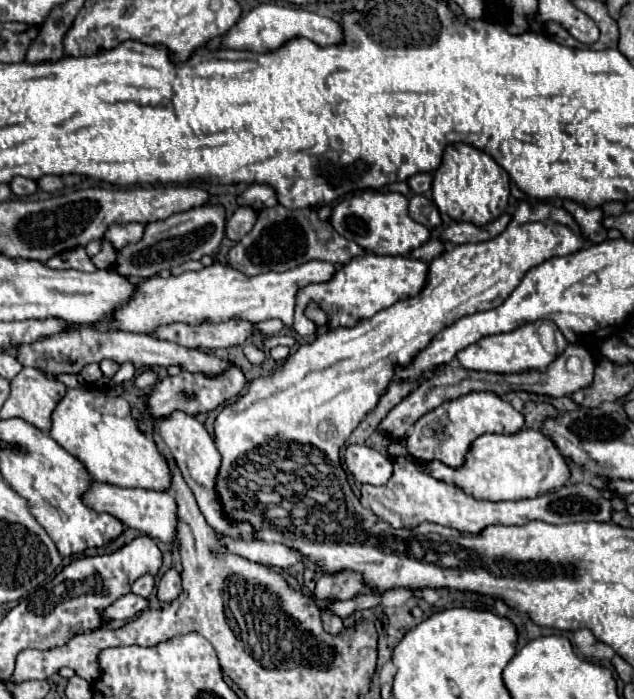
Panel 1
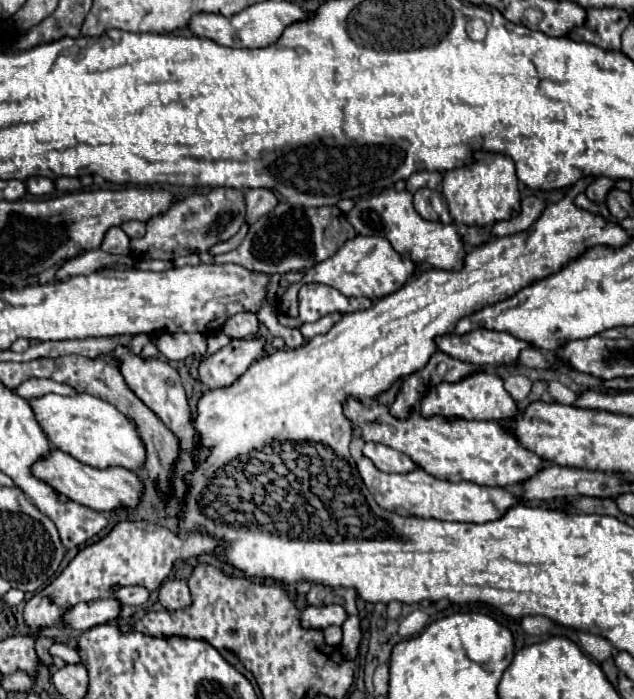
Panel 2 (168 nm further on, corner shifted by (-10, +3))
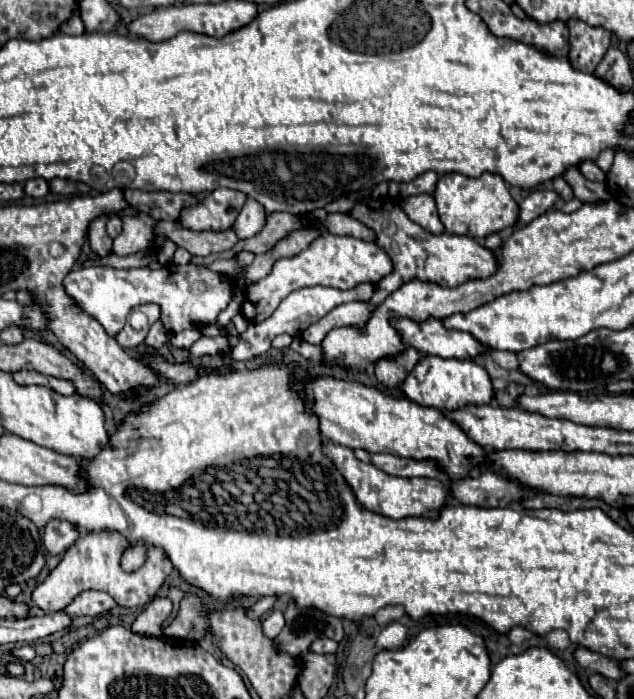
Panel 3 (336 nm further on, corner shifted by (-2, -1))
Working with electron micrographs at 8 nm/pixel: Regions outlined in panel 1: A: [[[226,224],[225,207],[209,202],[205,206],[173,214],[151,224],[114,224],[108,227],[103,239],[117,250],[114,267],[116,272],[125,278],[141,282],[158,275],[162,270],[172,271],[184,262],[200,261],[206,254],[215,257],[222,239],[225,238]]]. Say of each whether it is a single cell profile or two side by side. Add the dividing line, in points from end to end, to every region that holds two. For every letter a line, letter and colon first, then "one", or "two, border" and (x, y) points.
A: two, border (146, 225), (142, 237), (138, 241), (123, 245), (117, 251)

